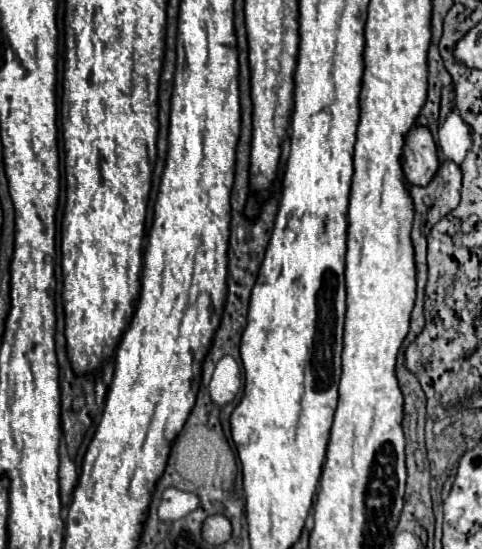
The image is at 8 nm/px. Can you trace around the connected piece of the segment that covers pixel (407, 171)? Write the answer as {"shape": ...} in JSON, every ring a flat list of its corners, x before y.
{"shape":[[413,126,405,134,403,154,401,154,401,168,403,176,409,184,427,186,437,172,437,148,435,140,427,126]]}

